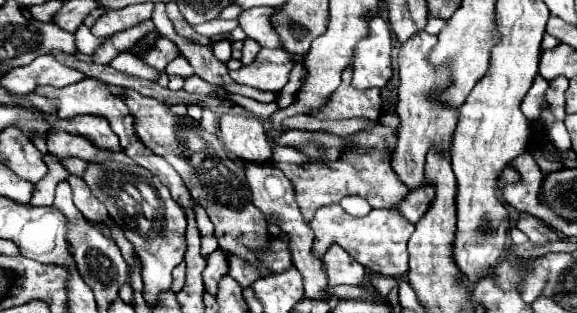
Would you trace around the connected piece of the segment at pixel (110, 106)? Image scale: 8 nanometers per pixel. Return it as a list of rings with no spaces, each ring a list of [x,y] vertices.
[[[82,78],[82,82],[76,82],[74,86],[66,86],[66,88],[50,88],[50,86],[40,86],[36,90],[38,94],[50,98],[50,100],[56,100],[58,106],[60,106],[60,112],[58,116],[60,118],[72,118],[72,116],[80,116],[80,114],[92,114],[92,116],[102,116],[110,122],[112,130],[120,136],[120,144],[124,148],[124,152],[136,160],[140,166],[148,168],[154,176],[160,178],[160,182],[164,186],[170,188],[172,192],[172,198],[182,206],[182,210],[194,210],[196,206],[196,200],[190,196],[190,190],[186,188],[186,184],[182,182],[182,178],[176,174],[176,170],[164,160],[164,158],[158,158],[156,154],[150,154],[150,150],[146,150],[146,146],[142,142],[138,142],[138,134],[134,134],[134,118],[130,118],[130,110],[126,108],[126,104],[116,98],[114,94],[110,94],[106,90],[106,86],[100,82],[100,80],[94,80],[94,78]]]

